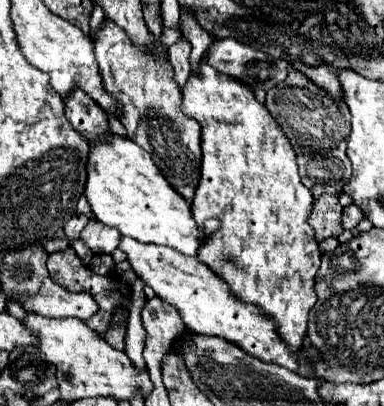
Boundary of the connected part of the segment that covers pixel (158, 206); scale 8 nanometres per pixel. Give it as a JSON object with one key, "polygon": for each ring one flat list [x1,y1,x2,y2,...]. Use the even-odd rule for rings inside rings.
{"polygon":[[112,132,90,140,90,154,86,164,86,198,98,222,114,226,122,236,136,238,148,244,170,246,186,256,196,256,202,232,198,230,190,206,166,182,150,154,134,140]]}

